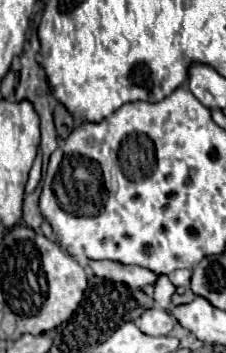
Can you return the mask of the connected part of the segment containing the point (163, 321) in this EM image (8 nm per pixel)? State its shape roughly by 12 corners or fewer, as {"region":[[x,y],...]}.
{"region":[[163,308],[145,310],[139,330],[165,336],[173,328],[171,314]]}

